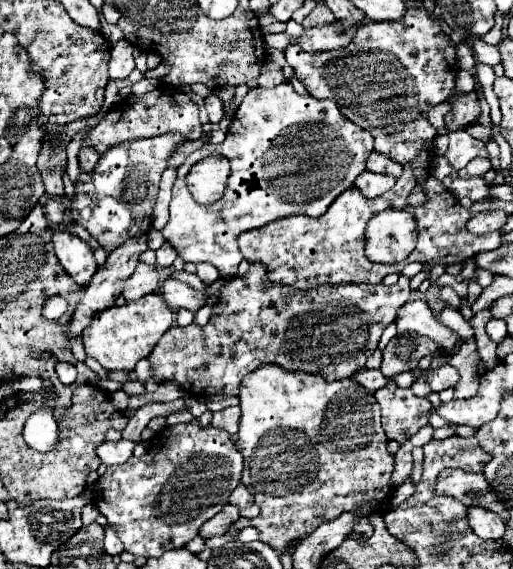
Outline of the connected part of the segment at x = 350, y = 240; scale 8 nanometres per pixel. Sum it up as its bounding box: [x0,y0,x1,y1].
[238,178,406,288]

